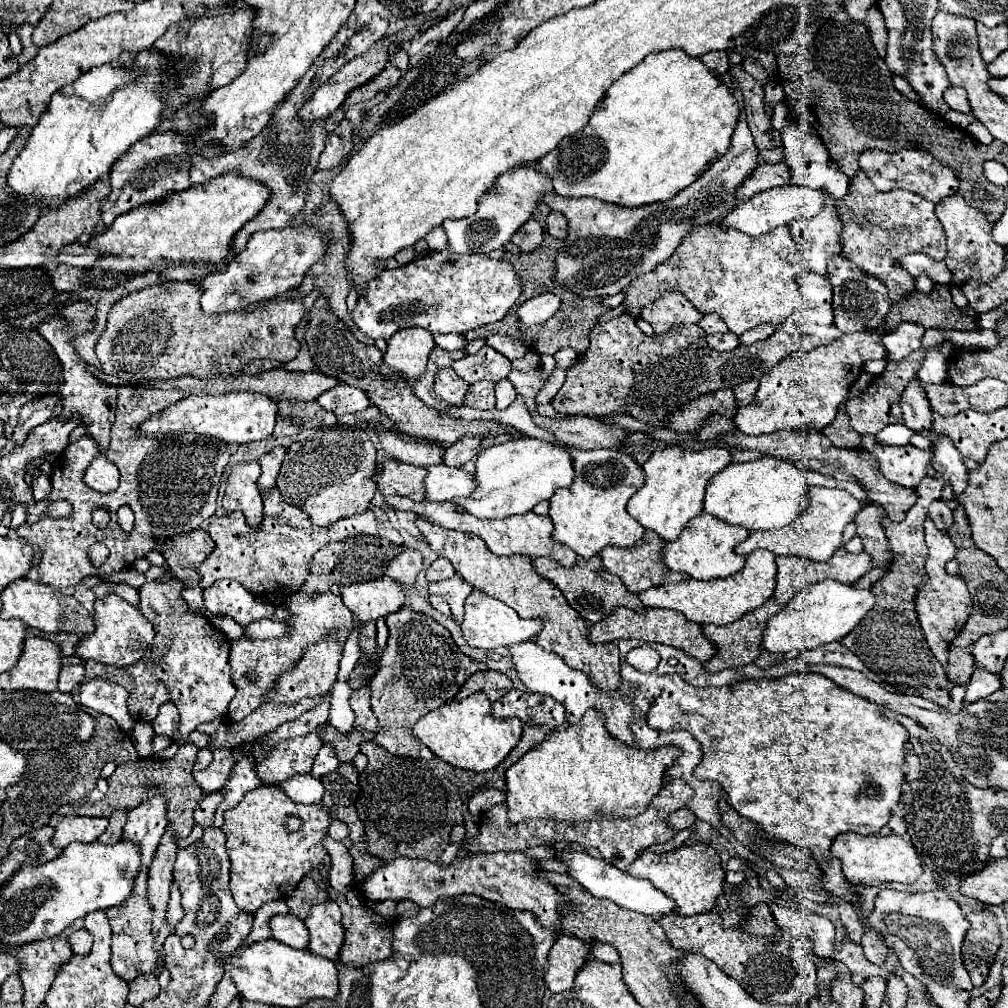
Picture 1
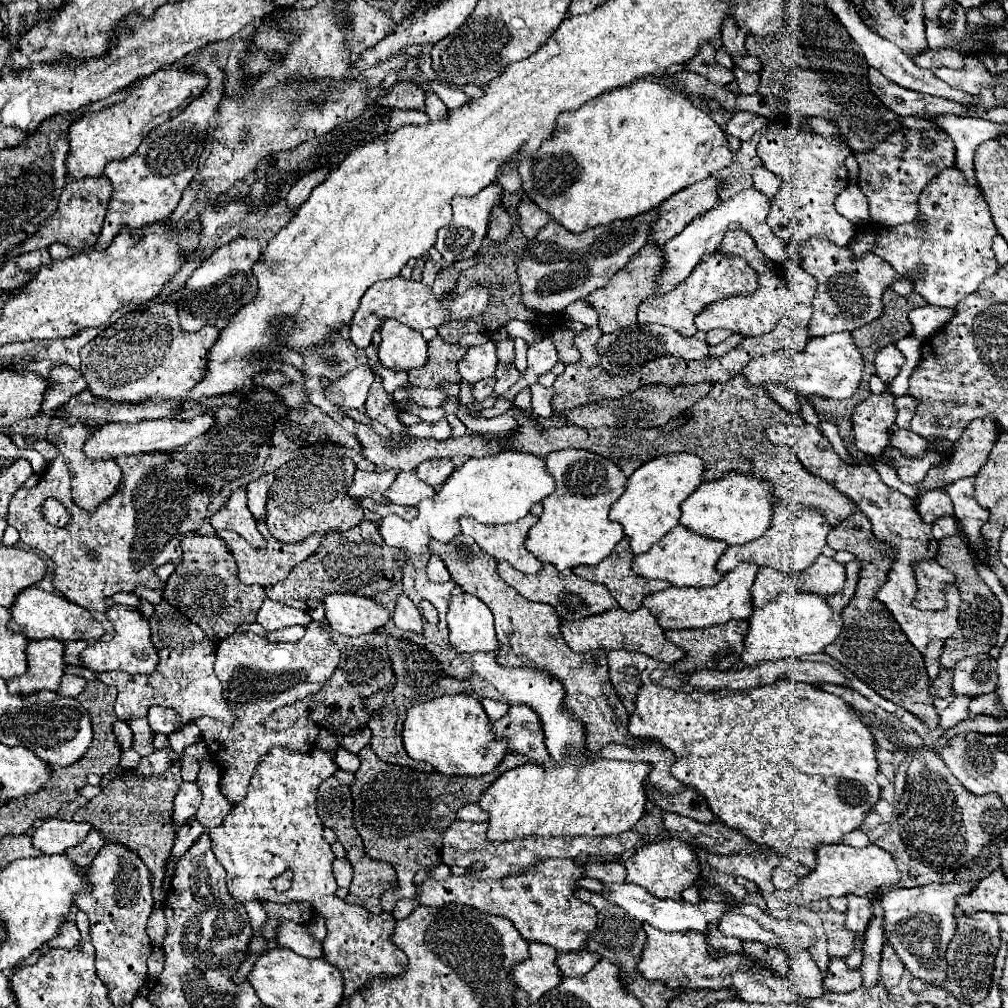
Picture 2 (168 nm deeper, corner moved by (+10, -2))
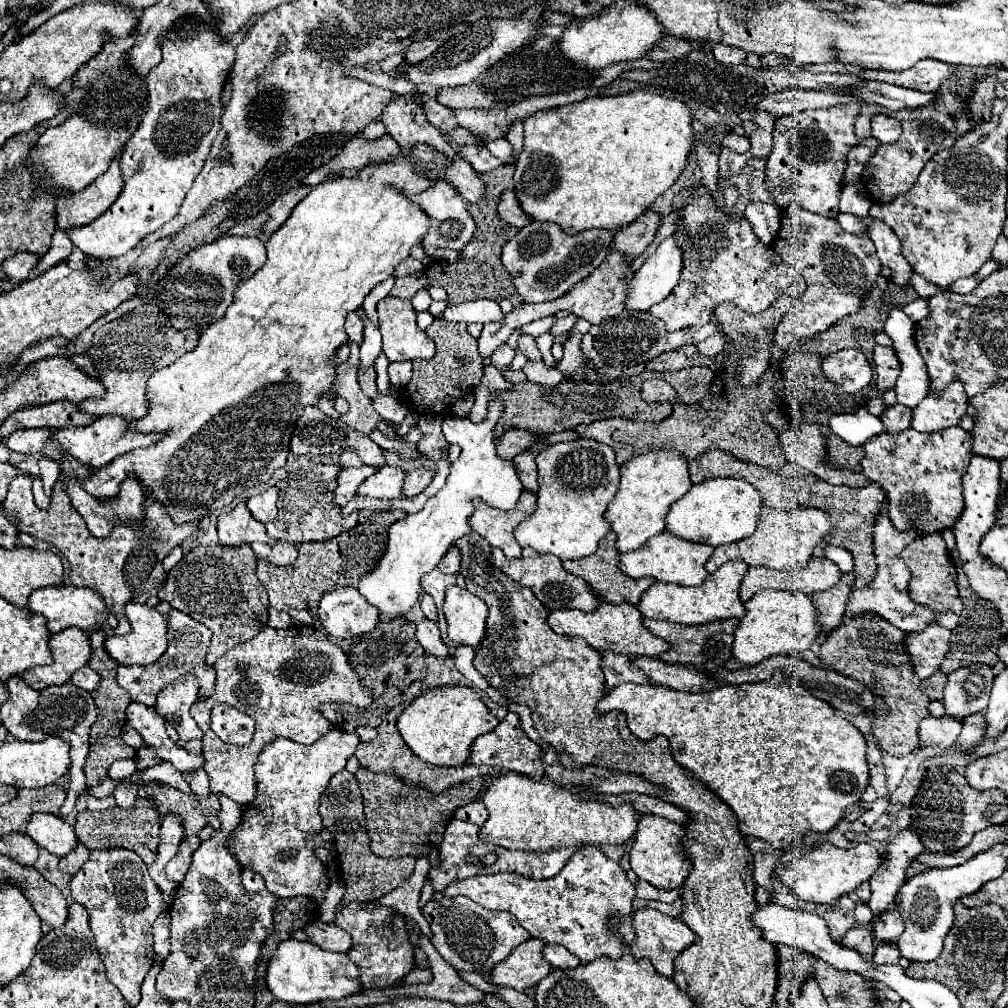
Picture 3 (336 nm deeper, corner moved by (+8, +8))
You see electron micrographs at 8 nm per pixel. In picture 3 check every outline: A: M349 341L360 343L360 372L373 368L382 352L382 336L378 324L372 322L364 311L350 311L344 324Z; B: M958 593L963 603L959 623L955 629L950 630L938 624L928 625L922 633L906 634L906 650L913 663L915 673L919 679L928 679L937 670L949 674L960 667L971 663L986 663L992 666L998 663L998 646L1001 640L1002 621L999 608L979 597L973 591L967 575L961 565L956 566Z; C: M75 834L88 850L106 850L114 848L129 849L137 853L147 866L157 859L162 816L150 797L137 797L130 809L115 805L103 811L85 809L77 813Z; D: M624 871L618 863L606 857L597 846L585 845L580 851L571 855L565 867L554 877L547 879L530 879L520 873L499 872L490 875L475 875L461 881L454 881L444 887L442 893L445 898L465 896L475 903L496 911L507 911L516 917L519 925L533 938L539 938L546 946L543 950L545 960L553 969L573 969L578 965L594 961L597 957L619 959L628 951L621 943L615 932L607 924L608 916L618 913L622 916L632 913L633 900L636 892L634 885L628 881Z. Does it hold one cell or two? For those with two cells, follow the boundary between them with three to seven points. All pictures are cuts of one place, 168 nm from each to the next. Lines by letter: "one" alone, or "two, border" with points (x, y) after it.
A: two, border (359, 311), (364, 324), (360, 344)
B: two, border (952, 630), (948, 649), (939, 666), (940, 669)
C: one
D: two, border (546, 944), (558, 943), (565, 946), (581, 963)

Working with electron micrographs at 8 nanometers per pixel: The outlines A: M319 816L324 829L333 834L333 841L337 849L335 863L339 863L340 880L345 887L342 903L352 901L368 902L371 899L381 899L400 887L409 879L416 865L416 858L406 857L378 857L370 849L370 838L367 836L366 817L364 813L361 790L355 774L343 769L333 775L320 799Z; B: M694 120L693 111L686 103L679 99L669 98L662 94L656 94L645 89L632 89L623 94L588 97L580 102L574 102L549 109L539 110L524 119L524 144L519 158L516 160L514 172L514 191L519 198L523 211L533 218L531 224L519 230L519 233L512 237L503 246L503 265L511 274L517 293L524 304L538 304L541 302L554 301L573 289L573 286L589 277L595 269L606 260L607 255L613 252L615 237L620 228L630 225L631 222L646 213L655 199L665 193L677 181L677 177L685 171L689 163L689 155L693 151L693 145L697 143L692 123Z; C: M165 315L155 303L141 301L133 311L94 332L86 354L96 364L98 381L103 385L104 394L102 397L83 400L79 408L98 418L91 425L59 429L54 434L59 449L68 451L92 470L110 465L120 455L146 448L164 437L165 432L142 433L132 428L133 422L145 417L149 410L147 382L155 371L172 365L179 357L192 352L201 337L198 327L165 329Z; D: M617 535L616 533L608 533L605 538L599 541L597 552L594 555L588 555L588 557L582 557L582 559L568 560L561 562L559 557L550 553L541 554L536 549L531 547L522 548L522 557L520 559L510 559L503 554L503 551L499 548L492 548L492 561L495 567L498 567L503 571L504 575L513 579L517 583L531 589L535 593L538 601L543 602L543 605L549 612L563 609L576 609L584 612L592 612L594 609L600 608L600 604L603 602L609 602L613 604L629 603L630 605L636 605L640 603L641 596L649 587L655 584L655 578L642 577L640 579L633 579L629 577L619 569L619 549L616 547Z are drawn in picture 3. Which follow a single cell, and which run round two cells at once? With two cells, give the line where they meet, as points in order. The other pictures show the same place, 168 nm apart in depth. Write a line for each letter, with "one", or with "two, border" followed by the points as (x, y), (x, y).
A: one
B: two, border (533, 220), (551, 220), (570, 234), (592, 227), (619, 228)
C: two, border (98, 417), (107, 414), (118, 414), (132, 422)
D: two, border (563, 562), (562, 566), (566, 570), (580, 576), (604, 601)

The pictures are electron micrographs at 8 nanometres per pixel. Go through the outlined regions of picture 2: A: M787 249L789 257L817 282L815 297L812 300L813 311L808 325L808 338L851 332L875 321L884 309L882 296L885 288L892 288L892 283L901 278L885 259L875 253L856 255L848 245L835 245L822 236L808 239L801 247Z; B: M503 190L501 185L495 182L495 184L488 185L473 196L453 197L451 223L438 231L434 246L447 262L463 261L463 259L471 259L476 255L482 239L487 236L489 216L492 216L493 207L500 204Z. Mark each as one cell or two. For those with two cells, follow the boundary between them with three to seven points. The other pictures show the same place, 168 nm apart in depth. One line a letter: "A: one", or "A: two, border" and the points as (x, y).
A: one
B: one

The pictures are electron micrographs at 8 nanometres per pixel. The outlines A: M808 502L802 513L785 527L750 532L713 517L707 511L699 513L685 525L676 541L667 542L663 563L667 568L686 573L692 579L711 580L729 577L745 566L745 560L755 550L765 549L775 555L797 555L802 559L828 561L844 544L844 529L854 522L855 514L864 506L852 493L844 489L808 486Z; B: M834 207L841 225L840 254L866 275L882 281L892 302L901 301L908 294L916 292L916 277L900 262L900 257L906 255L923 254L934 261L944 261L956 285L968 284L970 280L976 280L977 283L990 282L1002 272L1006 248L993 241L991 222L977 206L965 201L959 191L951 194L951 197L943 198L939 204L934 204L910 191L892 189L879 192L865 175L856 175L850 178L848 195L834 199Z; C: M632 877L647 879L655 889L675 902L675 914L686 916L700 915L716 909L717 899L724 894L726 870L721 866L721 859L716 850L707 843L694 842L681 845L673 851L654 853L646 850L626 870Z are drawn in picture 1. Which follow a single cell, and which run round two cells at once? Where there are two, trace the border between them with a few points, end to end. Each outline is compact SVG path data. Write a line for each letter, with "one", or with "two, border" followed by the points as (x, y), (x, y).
A: two, border (750, 532), (734, 549), (746, 556)
B: two, border (936, 204), (936, 218), (945, 235), (944, 260)
C: one

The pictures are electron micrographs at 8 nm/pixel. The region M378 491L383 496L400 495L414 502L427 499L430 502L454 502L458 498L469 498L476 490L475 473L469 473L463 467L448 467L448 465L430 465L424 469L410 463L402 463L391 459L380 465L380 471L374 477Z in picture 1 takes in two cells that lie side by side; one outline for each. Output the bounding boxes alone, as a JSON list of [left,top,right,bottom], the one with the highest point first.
[[374,459,425,502],[424,465,476,502]]

